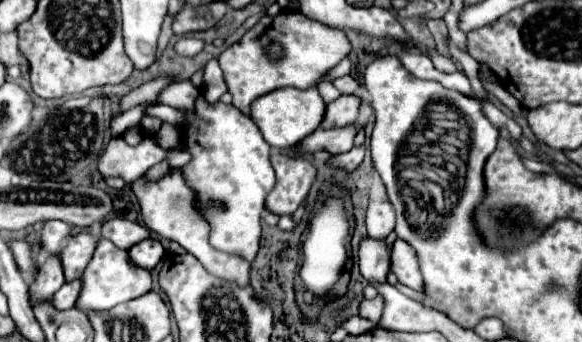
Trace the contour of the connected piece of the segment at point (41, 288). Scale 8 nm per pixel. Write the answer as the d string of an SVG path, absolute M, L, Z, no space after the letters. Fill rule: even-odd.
M49 256L43 266L39 266L35 284L29 286L29 298L31 306L35 306L35 300L49 300L61 286L65 284L63 280L63 268L59 256Z

